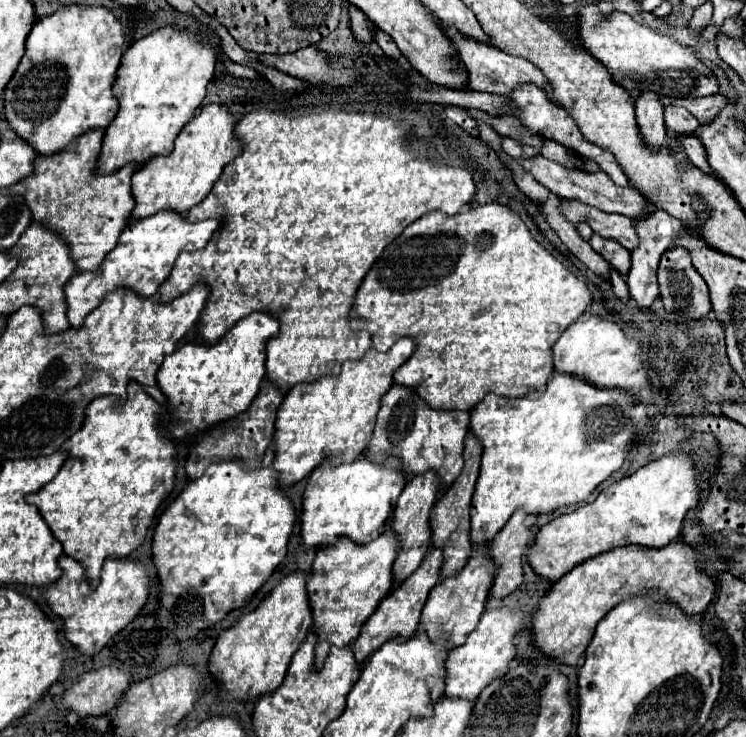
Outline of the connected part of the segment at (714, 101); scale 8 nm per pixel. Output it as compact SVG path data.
M708 95L708 97L696 97L696 99L676 99L678 105L688 109L698 121L710 121L720 109L730 105L730 99L724 95Z

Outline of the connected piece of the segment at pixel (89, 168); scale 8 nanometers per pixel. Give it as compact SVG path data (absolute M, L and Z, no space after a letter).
M90 129L74 141L74 149L64 149L54 155L38 155L34 161L34 173L2 189L2 193L24 195L30 205L32 219L44 221L50 229L58 229L62 237L70 241L78 271L98 269L104 257L118 245L122 231L126 229L136 201L130 191L130 179L136 165L128 163L114 173L96 173L104 129Z

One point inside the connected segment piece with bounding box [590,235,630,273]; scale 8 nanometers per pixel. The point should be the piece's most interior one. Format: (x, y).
(619, 257)

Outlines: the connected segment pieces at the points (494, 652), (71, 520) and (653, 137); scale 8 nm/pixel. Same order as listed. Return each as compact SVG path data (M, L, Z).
M496 607L482 613L478 627L468 635L466 643L454 647L446 661L446 697L462 697L476 701L478 693L502 673L508 671L510 661L516 657L514 637L522 631L526 619L524 611L514 607Z
M130 381L126 399L102 395L86 407L86 421L82 423L82 429L64 443L64 451L68 453L62 469L38 493L28 497L28 503L38 507L54 537L62 543L64 553L84 565L92 587L98 583L106 557L130 555L144 541L158 507L172 491L178 461L176 441L170 437L168 427L168 411L160 407L140 383Z
M640 91L640 95L634 101L638 125L642 129L642 137L650 141L650 145L662 145L666 143L666 125L664 125L664 105L660 103L660 97L654 91Z

